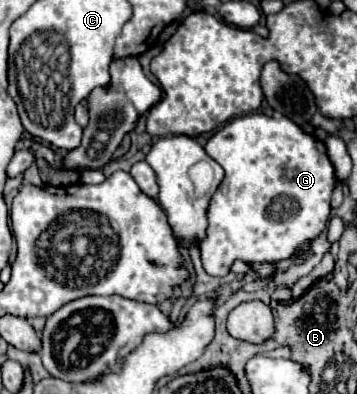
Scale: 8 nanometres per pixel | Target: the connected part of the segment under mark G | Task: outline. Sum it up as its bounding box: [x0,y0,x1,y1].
[200,113,336,277]

